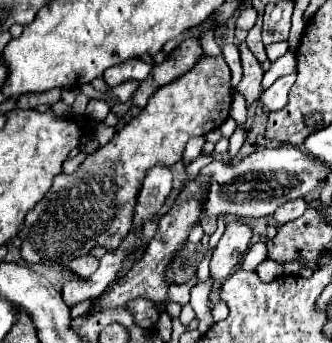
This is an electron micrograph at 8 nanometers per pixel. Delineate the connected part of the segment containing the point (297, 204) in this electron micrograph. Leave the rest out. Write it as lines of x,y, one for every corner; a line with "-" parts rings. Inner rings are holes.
294,199
290,203
284,203
276,209
274,213
274,219
278,225
286,223
286,221
292,221
292,219
298,219
302,213
306,211
306,201
304,199

